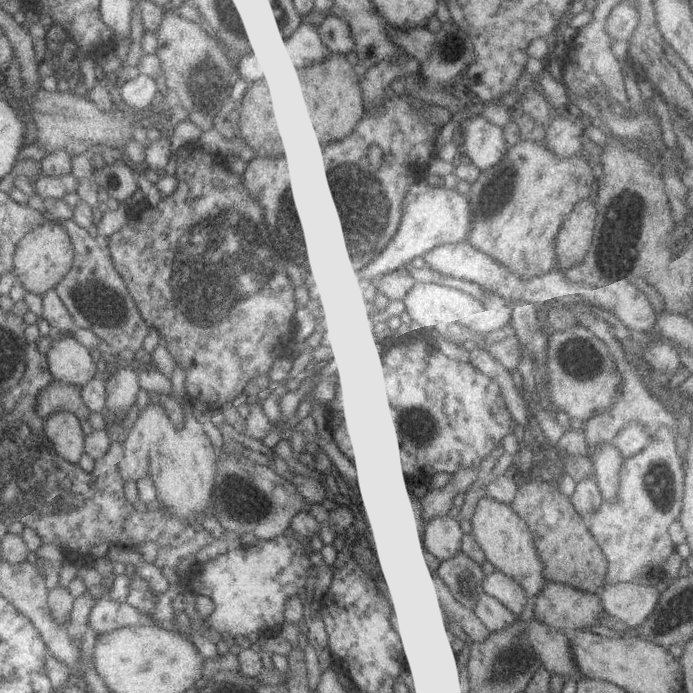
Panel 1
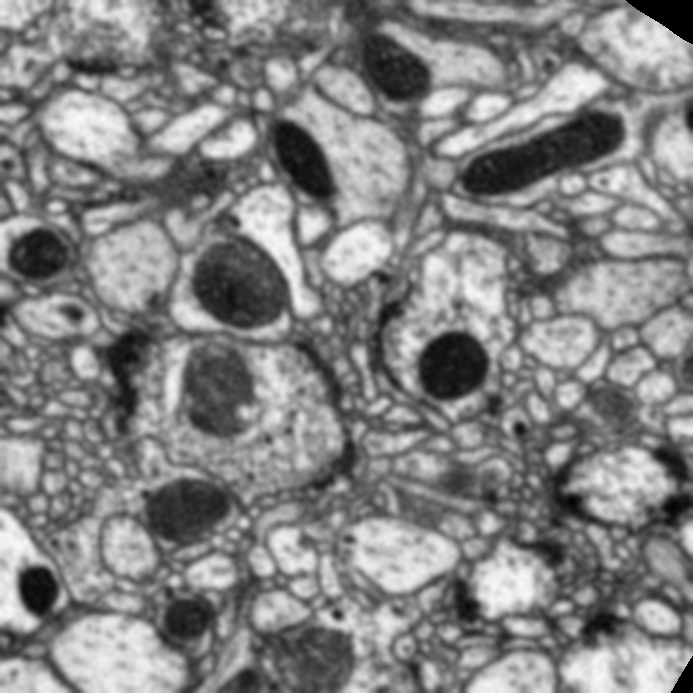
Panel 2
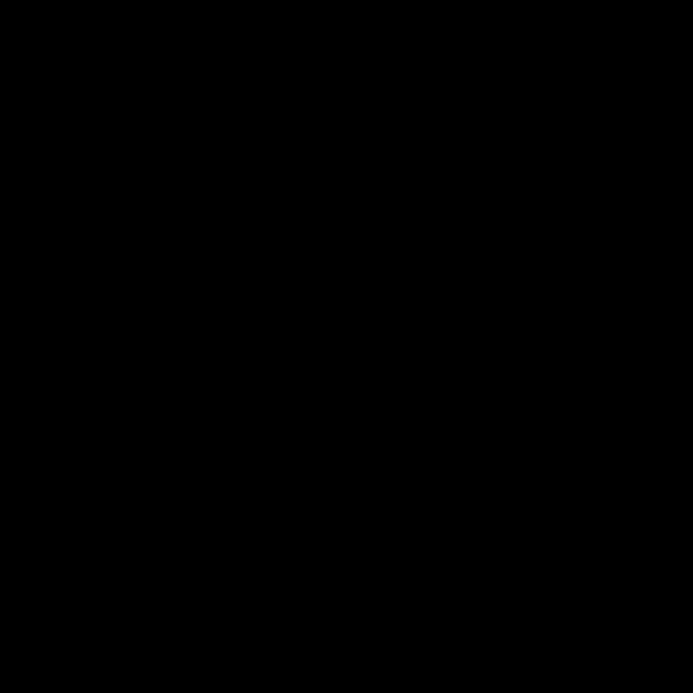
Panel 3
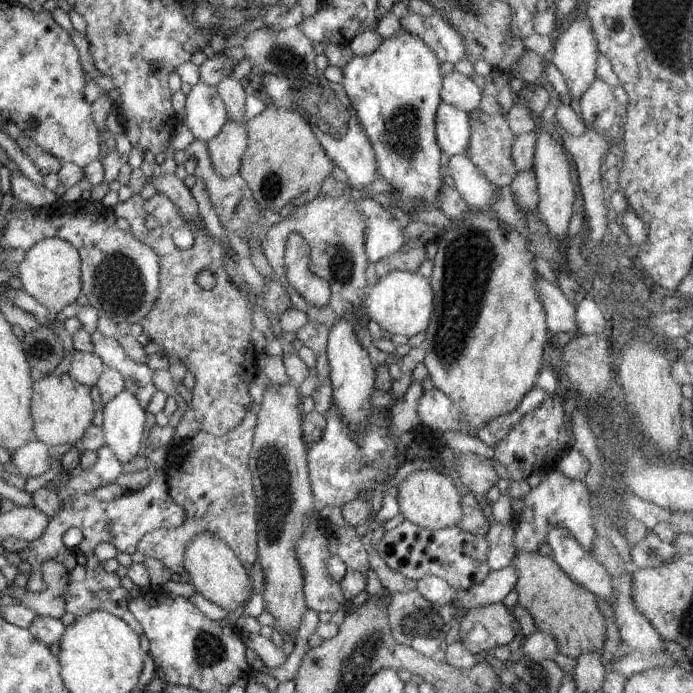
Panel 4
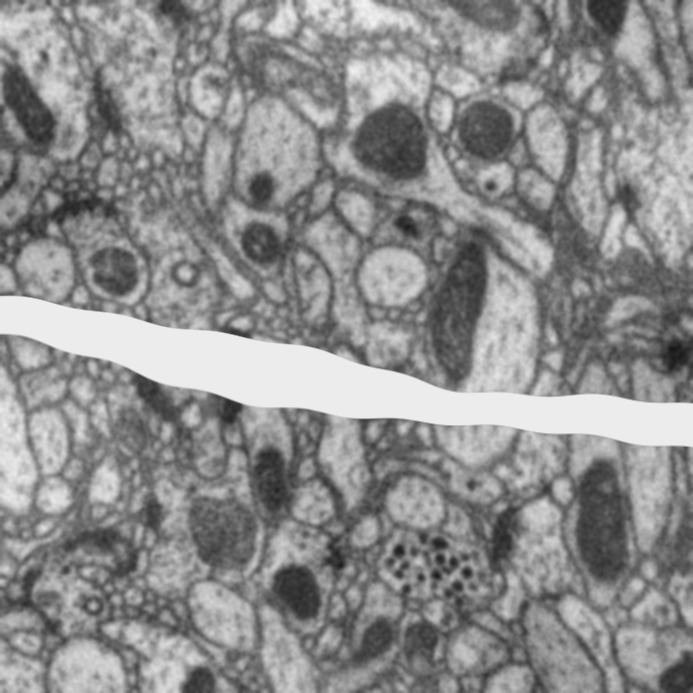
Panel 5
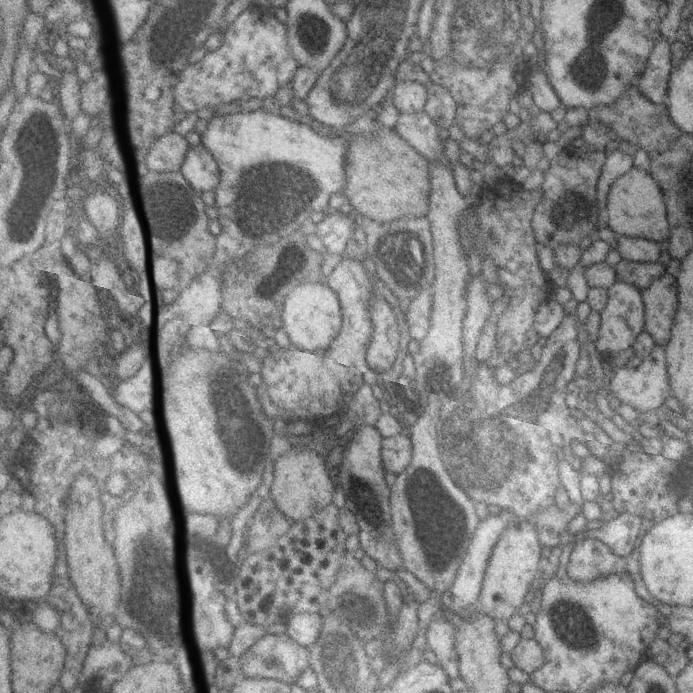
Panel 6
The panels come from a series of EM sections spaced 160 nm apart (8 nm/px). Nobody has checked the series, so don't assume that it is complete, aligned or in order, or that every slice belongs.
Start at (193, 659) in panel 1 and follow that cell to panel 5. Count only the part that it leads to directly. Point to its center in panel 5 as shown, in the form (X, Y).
(86, 682)

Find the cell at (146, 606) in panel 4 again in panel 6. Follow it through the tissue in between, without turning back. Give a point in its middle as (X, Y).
(592, 633)

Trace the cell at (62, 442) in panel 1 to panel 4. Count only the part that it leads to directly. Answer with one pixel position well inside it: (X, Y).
(62, 410)

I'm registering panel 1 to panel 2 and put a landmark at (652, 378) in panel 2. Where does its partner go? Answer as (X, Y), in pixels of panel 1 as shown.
(503, 616)

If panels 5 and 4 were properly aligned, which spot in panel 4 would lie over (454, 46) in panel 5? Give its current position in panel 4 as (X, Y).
(452, 59)

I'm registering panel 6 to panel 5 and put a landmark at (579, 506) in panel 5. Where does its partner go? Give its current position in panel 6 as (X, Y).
(165, 538)

